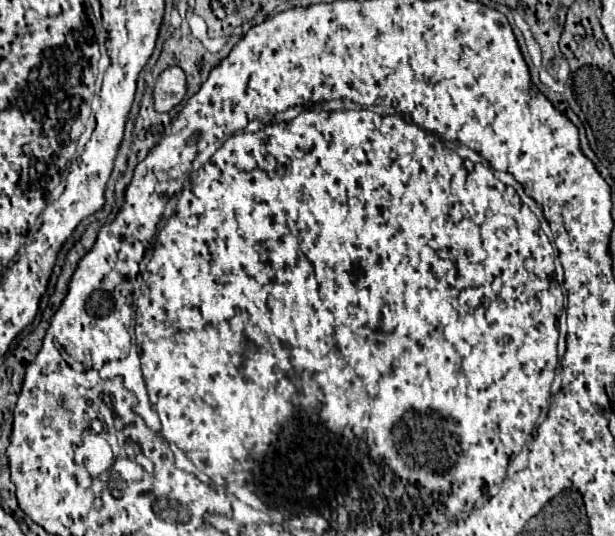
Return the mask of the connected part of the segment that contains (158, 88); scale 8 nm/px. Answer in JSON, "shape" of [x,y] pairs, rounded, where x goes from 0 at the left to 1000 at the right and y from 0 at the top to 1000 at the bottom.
{"shape":[[[273,123],[250,160],[250,198],[257,209],[280,205],[302,175],[302,146],[293,123]]]}

